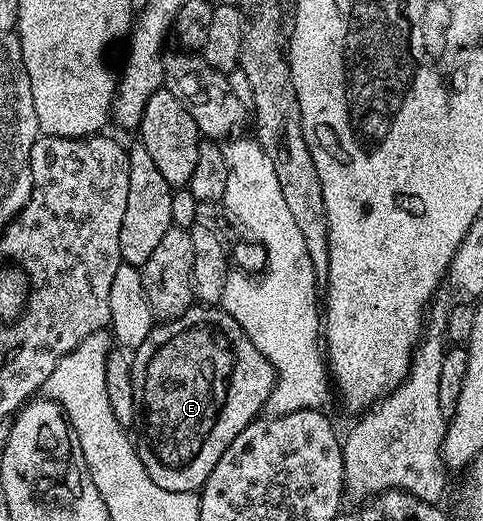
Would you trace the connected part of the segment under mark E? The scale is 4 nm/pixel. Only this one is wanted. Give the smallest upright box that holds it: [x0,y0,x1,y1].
[131,303,275,493]

